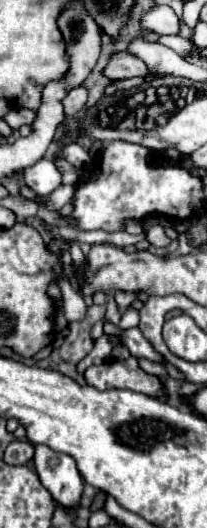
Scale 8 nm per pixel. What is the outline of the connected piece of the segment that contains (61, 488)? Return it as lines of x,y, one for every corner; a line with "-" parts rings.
35,445
33,463
41,485
53,499
63,507
75,507
83,493
83,477
79,475
75,459
45,445

